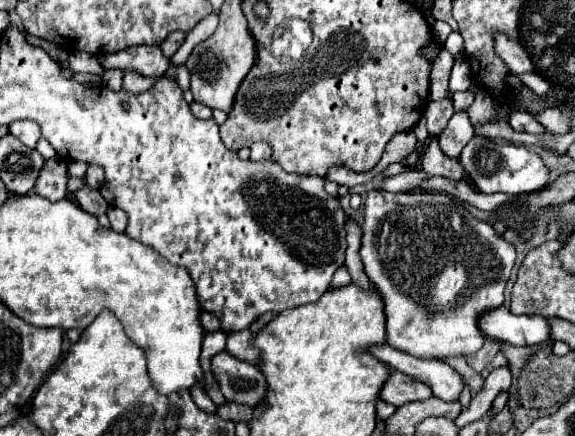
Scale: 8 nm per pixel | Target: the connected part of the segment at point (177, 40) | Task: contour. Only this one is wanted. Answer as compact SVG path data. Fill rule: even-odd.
M173 31L173 33L169 33L167 39L161 43L161 51L163 51L163 55L171 59L173 53L183 45L183 41L185 41L185 33L183 33L183 31Z

